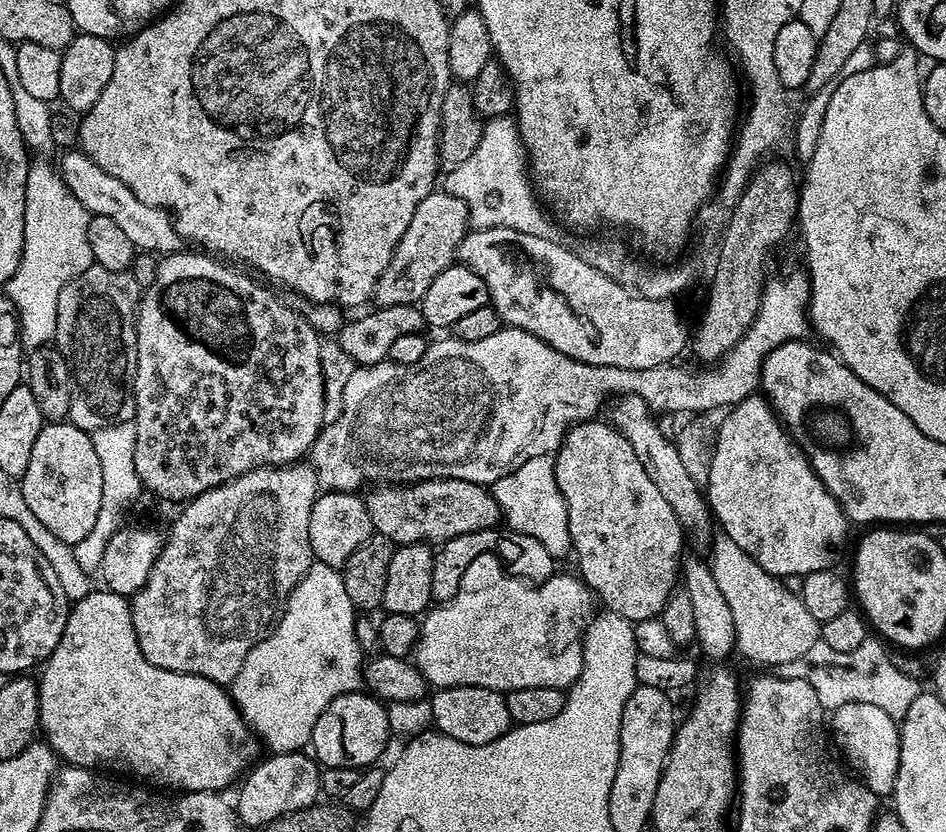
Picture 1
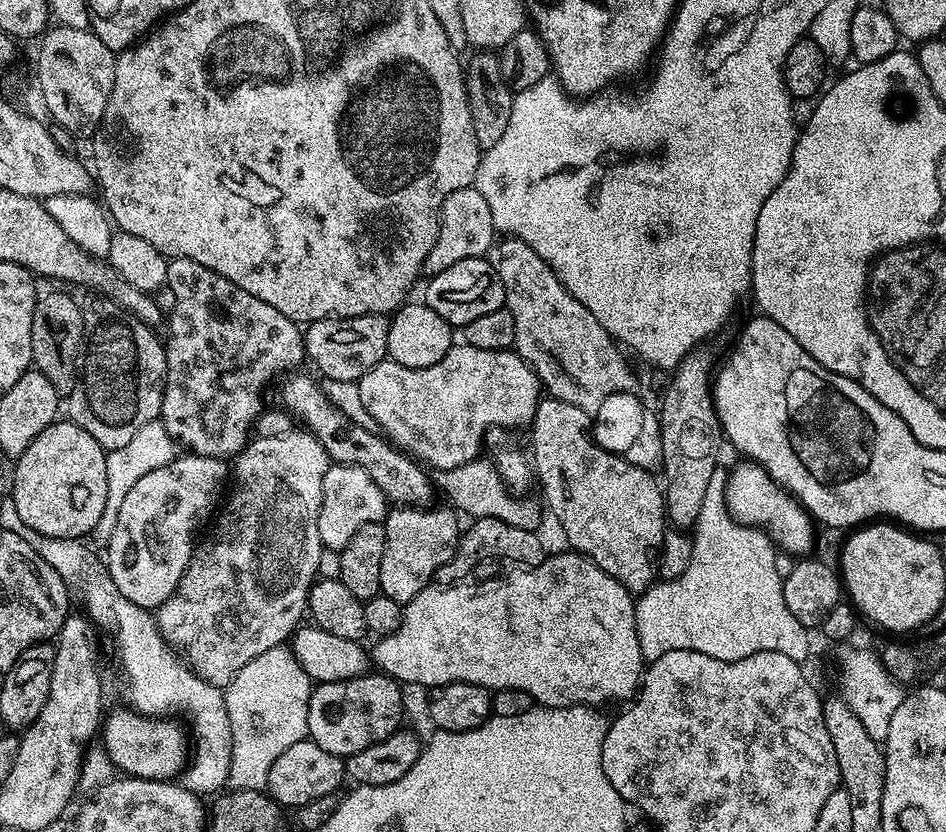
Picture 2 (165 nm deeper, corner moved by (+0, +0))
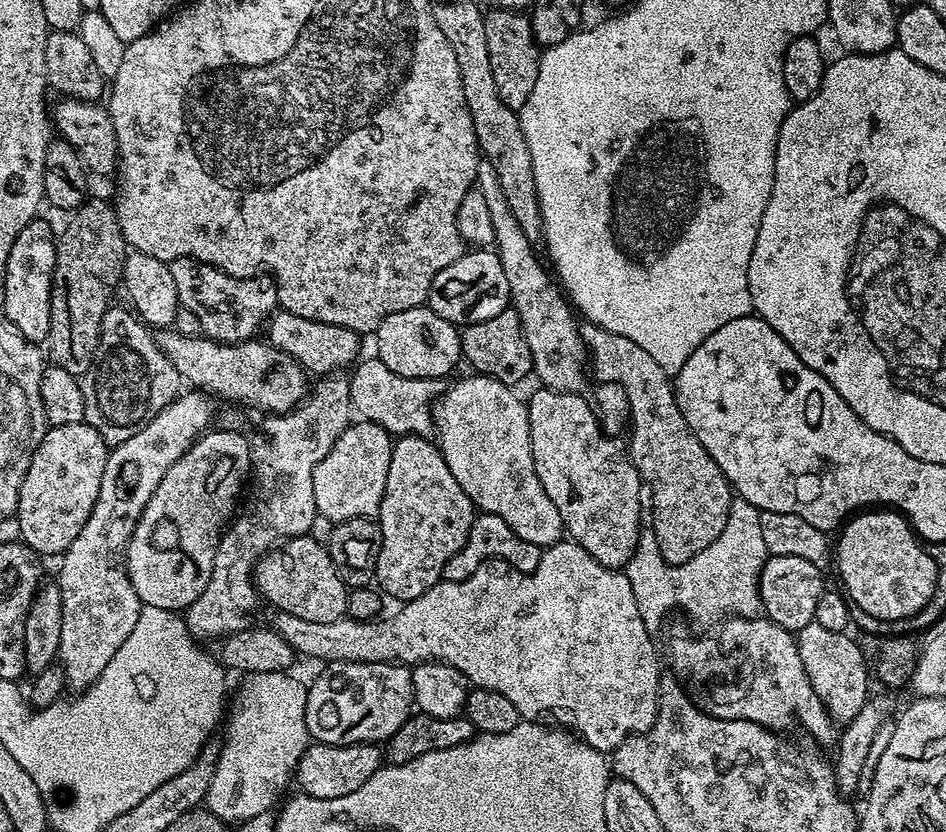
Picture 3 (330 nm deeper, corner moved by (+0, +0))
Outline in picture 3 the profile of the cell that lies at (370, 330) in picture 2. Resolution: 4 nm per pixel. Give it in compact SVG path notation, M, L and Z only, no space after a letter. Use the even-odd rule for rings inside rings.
M277 310L268 317L266 332L267 328L267 343L290 354L290 358L297 360L305 372L309 374L317 372L315 375L320 378L339 373L344 367L347 369L355 365L361 355L359 354L361 333L350 330L346 326L330 326L326 322L314 322L310 318L298 318L298 314Z

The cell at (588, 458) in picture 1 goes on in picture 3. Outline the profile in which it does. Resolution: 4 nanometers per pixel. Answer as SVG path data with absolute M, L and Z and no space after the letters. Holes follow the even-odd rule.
M543 386L537 389L526 400L534 470L550 502L558 506L567 535L602 566L623 569L630 562L642 531L642 481L638 470L628 459L625 445L604 436L593 405L587 400L588 405L583 395L555 392Z

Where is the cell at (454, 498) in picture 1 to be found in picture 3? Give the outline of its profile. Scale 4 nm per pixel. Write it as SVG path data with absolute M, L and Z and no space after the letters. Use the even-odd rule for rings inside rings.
M173 330L155 333L156 345L178 370L181 381L209 397L221 396L236 404L249 404L261 408L264 414L291 412L310 392L310 376L290 354L278 350L260 338L241 340L238 344L221 344L207 336L187 336Z

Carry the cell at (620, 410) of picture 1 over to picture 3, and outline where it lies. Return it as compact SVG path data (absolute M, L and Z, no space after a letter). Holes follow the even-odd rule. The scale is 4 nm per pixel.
M481 159L477 166L474 187L482 190L486 206L490 209L490 218L494 221L494 251L502 262L502 270L506 270L506 282L510 282L510 300L520 316L526 346L530 346L535 379L540 379L543 387L552 388L555 392L587 393L590 376L586 371L586 349L584 339L580 337L581 325L576 324L577 313L565 293L554 283L550 272L548 277L543 262L532 249L533 241L524 233L522 226L518 226L518 218L514 218L510 202L506 194L502 194L502 182L498 182L498 174L494 174L494 166L489 160Z

